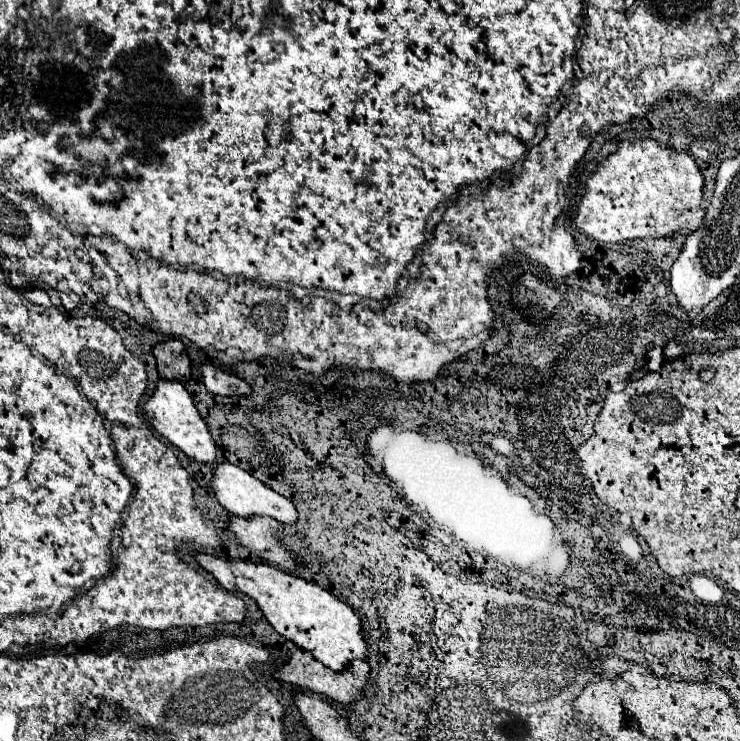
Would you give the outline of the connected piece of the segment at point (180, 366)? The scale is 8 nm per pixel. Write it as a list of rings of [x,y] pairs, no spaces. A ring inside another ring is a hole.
[[[180,340],[160,342],[152,348],[152,354],[156,358],[156,368],[162,378],[180,380],[180,382],[190,378],[190,372],[192,372],[190,358]]]

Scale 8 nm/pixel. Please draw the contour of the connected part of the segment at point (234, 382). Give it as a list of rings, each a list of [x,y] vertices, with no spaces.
[[[202,362],[200,376],[202,376],[204,386],[212,394],[222,394],[222,396],[248,396],[250,394],[250,386],[244,380],[240,380],[238,376],[224,372],[212,364]]]

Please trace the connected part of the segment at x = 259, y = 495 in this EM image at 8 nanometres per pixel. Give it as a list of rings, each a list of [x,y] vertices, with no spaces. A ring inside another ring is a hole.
[[[218,464],[212,472],[212,490],[216,494],[216,500],[224,506],[224,510],[228,510],[230,514],[238,514],[238,516],[252,516],[252,514],[260,514],[260,516],[270,516],[276,518],[278,522],[284,524],[294,524],[298,520],[296,516],[296,506],[280,496],[278,492],[274,492],[272,488],[268,488],[266,484],[262,484],[260,480],[256,480],[250,472],[234,466],[234,464]]]

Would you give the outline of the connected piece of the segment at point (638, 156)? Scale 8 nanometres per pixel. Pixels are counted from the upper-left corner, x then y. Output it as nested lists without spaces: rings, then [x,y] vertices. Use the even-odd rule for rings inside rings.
[[[652,138],[644,140],[622,140],[618,150],[600,160],[596,172],[588,176],[584,194],[578,206],[574,224],[580,232],[600,242],[626,242],[636,238],[658,238],[658,236],[688,236],[704,224],[704,178],[688,152],[678,152],[668,144]]]

